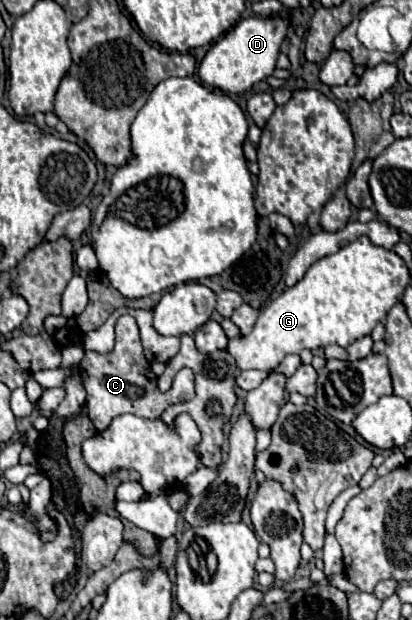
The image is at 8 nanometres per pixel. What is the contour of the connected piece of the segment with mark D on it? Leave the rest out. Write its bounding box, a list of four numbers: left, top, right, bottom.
[198,18,288,94]

